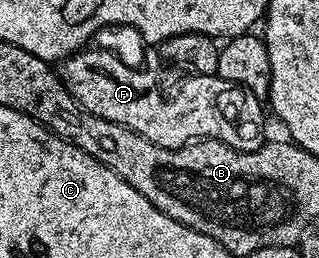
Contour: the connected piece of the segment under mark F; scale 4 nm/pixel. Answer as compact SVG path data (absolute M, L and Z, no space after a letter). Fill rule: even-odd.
M85 48L70 58L63 59L62 77L64 87L74 96L74 100L86 112L98 116L102 120L110 120L114 124L122 124L134 132L138 132L146 140L162 148L177 150L189 142L212 138L235 150L256 150L265 141L264 110L261 99L241 86L230 84L217 78L215 74L192 74L180 86L180 91L173 98L163 98L156 87L156 74L152 70L135 70L127 66L120 58L115 58L108 50L92 50Z

